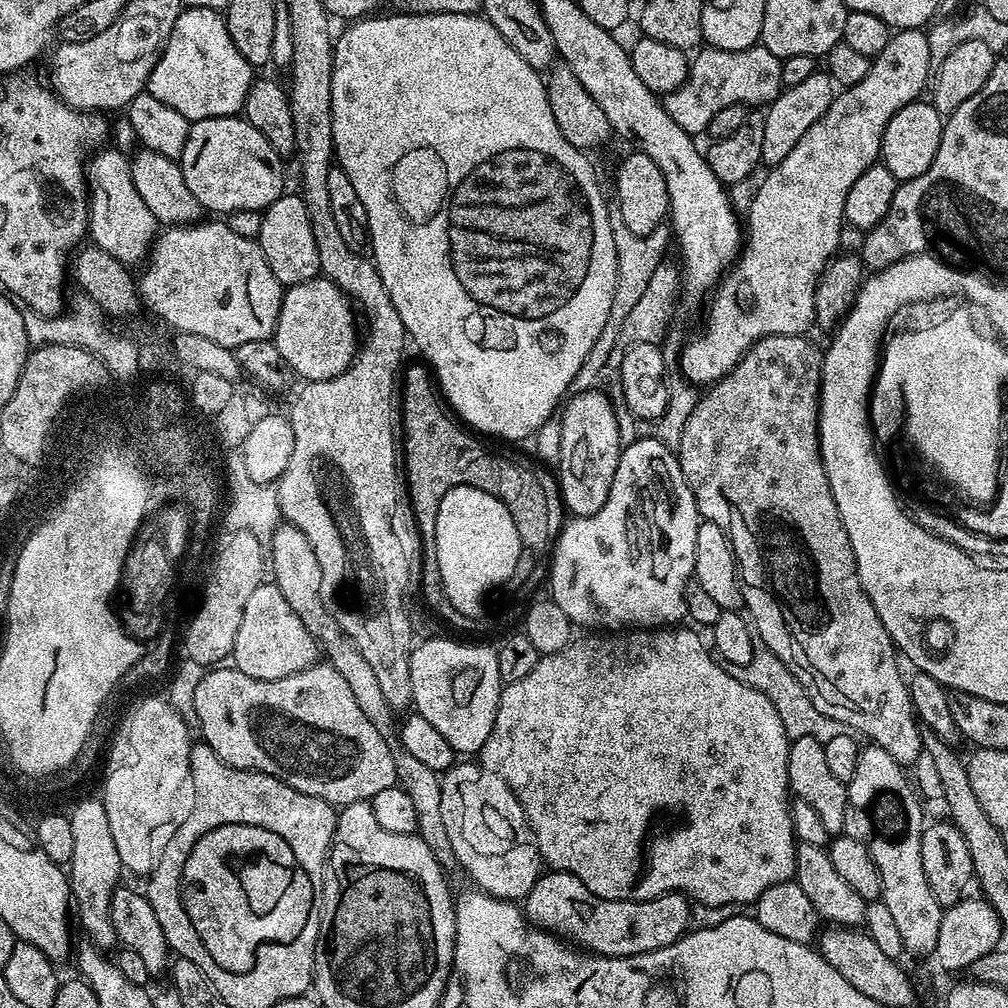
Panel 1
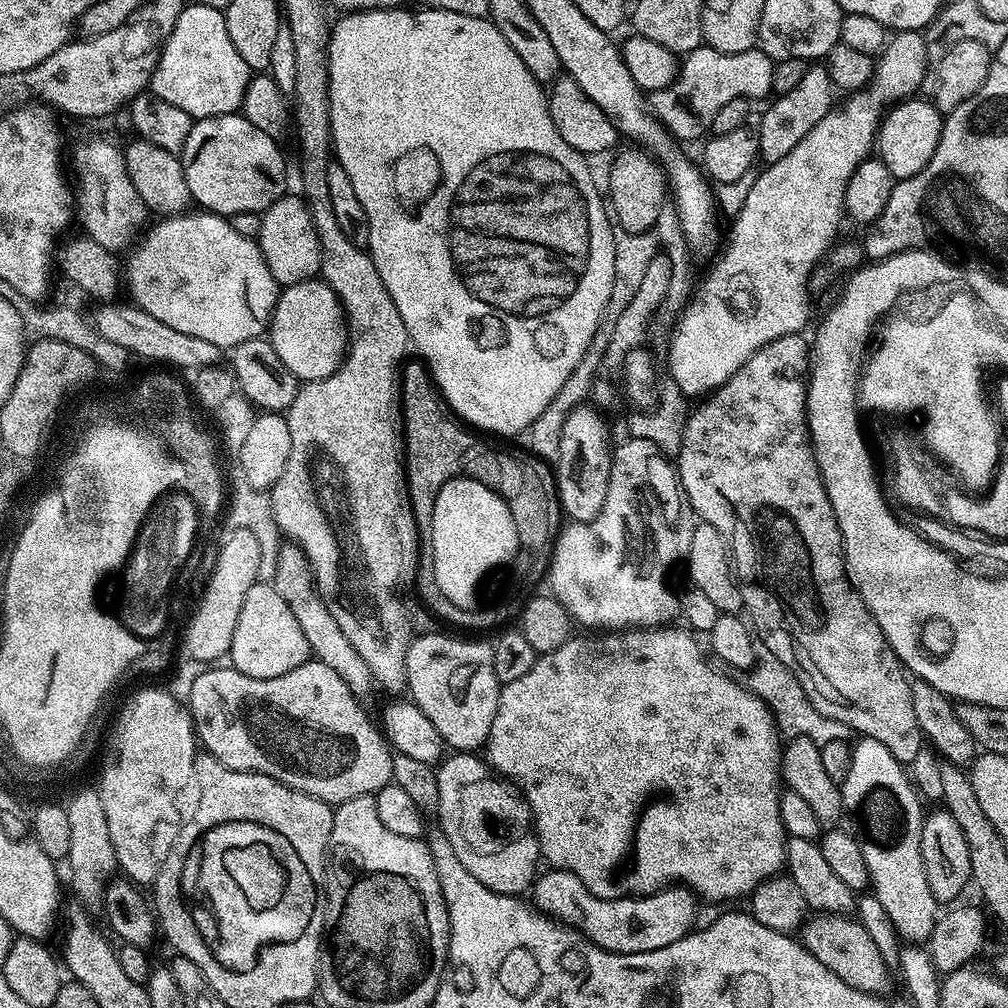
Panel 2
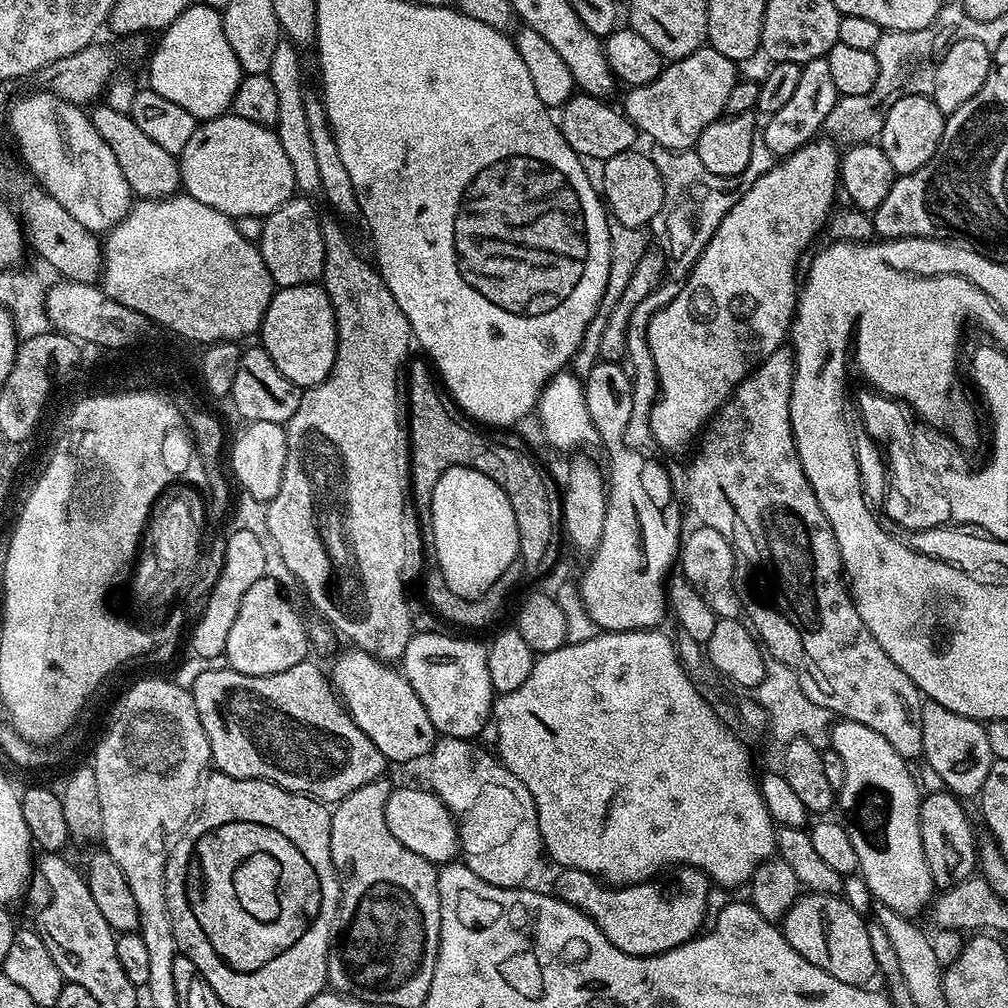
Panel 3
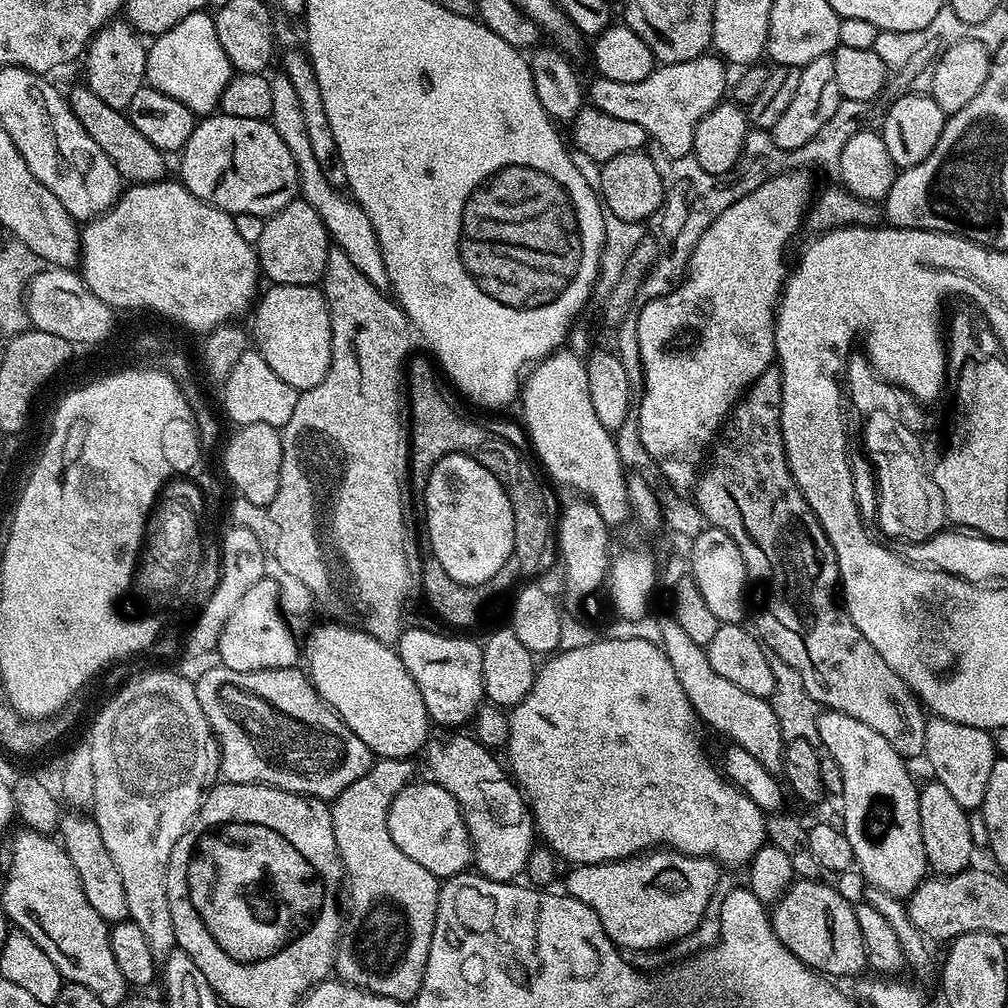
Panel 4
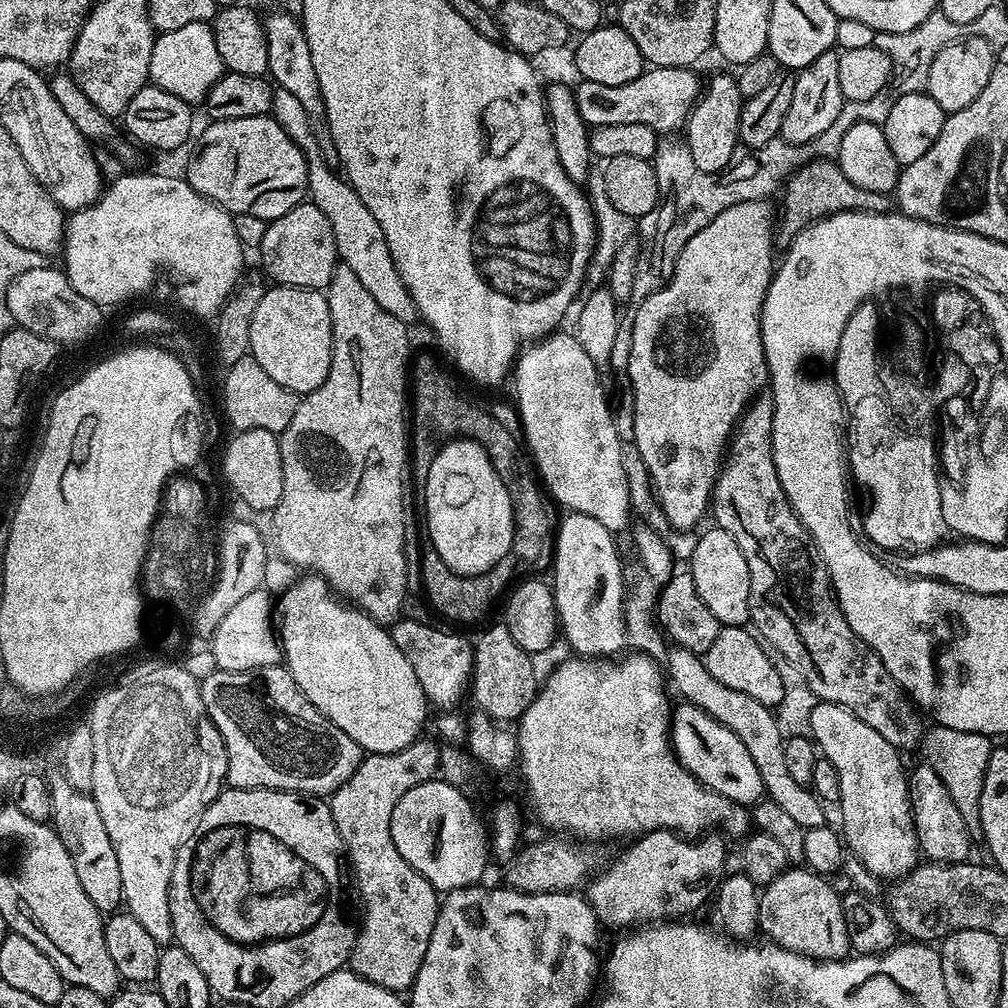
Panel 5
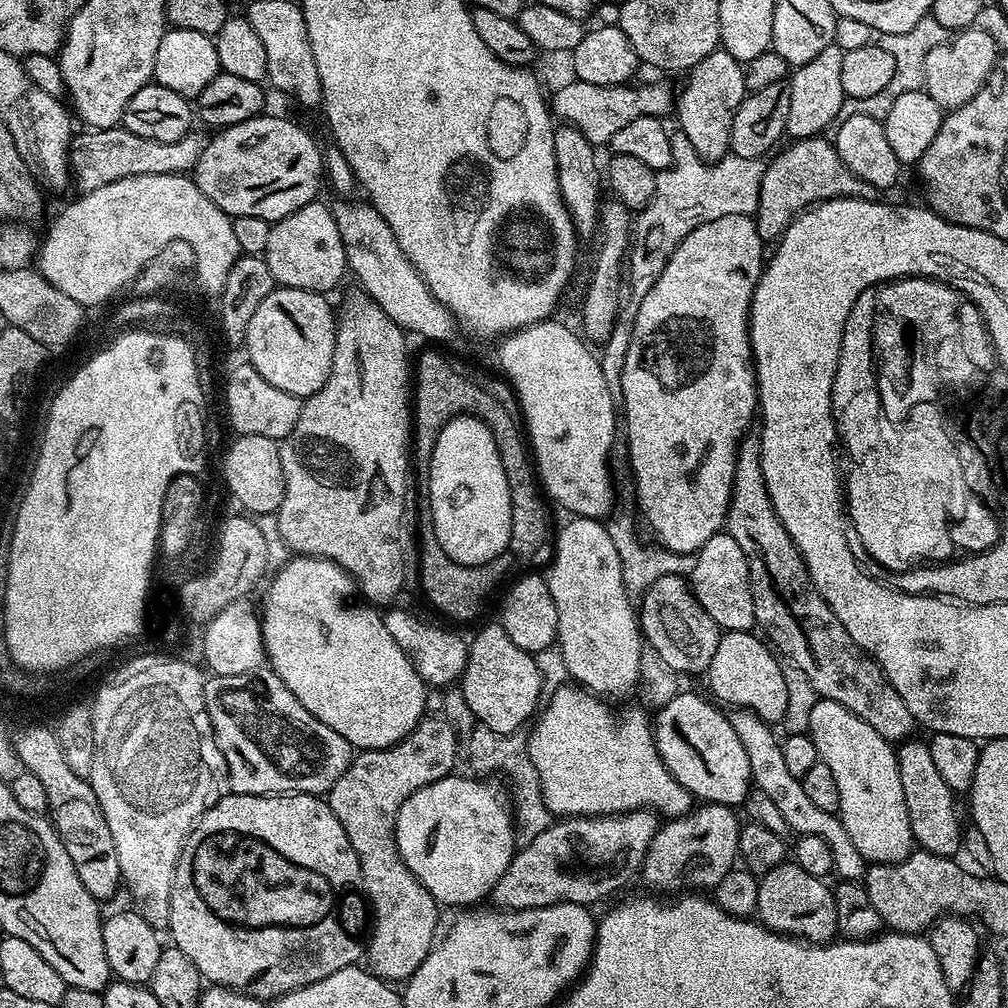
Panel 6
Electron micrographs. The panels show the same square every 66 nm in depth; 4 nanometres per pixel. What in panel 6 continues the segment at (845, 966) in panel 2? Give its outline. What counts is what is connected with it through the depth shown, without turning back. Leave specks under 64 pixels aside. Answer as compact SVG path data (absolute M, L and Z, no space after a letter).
M785 862L763 873L759 882L755 911L759 923L781 936L807 940L810 944L826 944L837 935L832 888L824 885L827 883L821 877L806 874L795 862Z

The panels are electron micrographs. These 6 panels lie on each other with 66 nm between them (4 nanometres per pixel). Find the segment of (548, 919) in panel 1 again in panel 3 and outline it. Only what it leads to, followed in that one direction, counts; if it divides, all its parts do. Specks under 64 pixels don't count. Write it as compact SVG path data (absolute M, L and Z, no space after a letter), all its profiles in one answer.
M672 866L653 879L643 880L641 884L623 886L609 886L597 880L595 876L573 868L560 868L557 873L555 895L570 906L582 910L596 923L598 930L602 930L602 934L606 934L606 938L610 938L610 942L618 946L618 950L631 956L657 956L666 950L674 950L697 935L703 926L710 881L697 868Z

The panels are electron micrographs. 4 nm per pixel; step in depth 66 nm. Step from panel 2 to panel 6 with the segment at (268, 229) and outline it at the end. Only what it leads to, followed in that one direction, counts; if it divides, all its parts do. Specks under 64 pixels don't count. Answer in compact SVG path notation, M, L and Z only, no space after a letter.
M313 202L302 206L294 210L294 214L272 224L270 242L263 257L270 266L270 274L274 274L276 283L281 288L328 294L346 276L348 263L346 250L342 250L342 234L338 234L333 211L320 203Z

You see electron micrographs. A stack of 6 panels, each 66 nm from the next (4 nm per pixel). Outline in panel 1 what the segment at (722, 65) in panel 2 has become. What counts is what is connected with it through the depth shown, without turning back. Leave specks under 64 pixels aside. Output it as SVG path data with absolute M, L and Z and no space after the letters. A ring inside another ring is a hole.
M704 46L691 57L688 77L678 90L667 93L662 103L666 114L689 134L707 133L708 123L723 107L731 104L767 106L780 95L781 57L770 54L763 46L731 52ZM701 51L701 52L700 52ZM700 52L700 53L699 53ZM697 54L697 56L695 56Z

